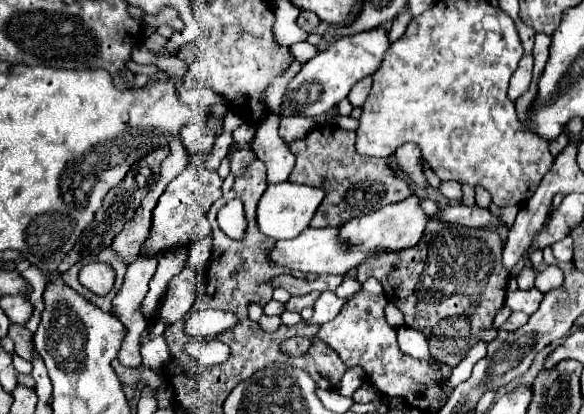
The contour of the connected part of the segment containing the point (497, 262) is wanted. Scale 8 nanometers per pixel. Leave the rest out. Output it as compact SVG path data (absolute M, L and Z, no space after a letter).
M434 219L428 221L426 233L416 247L378 257L374 261L366 261L358 267L360 283L364 283L370 275L382 281L384 293L390 299L390 303L394 303L404 313L404 323L412 329L422 331L428 337L430 353L444 365L450 365L450 369L454 369L466 357L466 353L480 341L480 331L492 329L494 313L498 307L502 307L508 285L508 273L506 269L502 269L502 241L496 231L472 229Z

